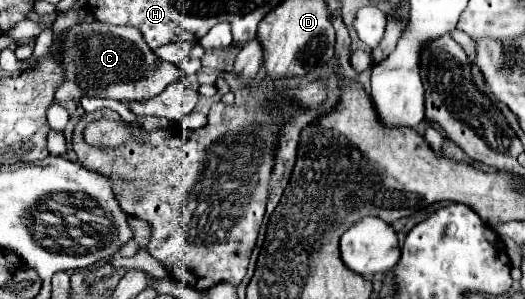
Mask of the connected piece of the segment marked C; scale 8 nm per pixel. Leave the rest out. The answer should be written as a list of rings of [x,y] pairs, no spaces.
[[[81,23],[73,27],[63,41],[63,65],[65,83],[55,93],[57,103],[81,99],[85,95],[119,101],[149,101],[183,75],[177,65],[161,61],[151,49],[147,49],[137,29],[109,23]]]

